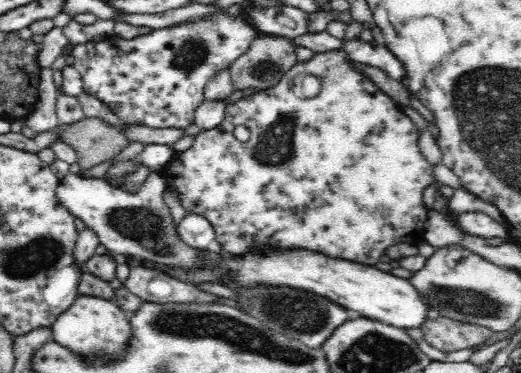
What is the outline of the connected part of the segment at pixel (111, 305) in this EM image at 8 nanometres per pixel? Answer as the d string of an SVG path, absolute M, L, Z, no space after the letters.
M77 297L72 307L61 313L51 325L52 340L82 357L122 357L128 347L126 343L133 340L129 319L130 315L114 302L98 297Z

